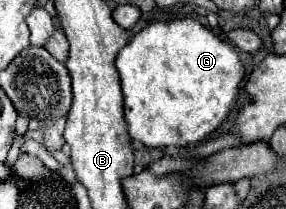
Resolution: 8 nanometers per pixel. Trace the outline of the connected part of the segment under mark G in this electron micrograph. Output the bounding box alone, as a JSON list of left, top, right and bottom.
[115,18,245,148]

